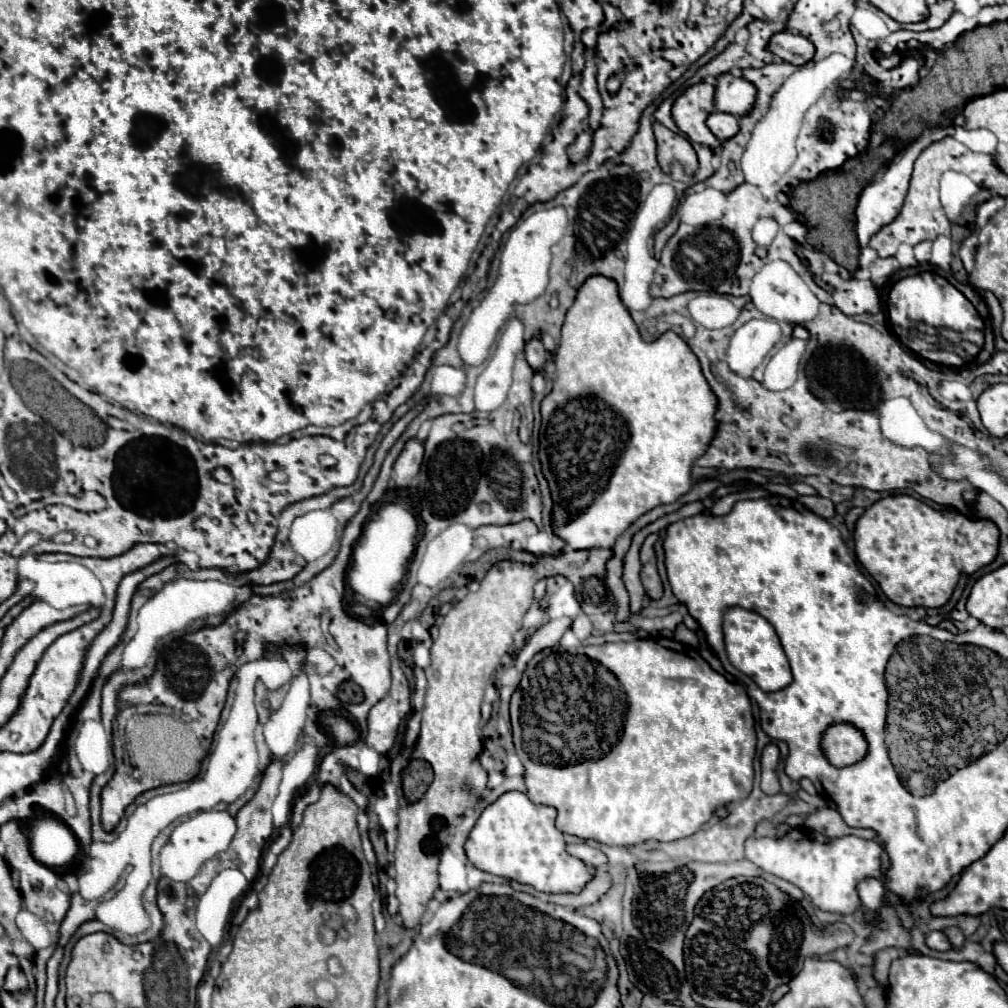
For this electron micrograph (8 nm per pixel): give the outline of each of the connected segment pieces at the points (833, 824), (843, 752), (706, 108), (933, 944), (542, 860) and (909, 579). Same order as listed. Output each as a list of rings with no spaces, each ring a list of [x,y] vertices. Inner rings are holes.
[[[819,809],[813,815],[805,817],[805,827],[815,829],[823,833],[825,837],[845,837],[845,835],[857,835],[861,839],[877,839],[877,833],[873,829],[855,829],[849,827],[843,817],[835,809]]]
[[[831,725],[823,737],[823,751],[835,767],[853,765],[867,753],[867,741],[863,741],[863,733],[851,729],[851,725]]]
[[[697,83],[689,87],[673,105],[673,119],[677,127],[689,137],[689,141],[701,143],[711,149],[721,147],[721,141],[705,125],[705,119],[715,109],[713,95],[713,85]]]
[[[931,931],[931,933],[927,933],[925,945],[927,945],[929,949],[935,949],[935,951],[949,951],[949,949],[951,949],[951,943],[949,943],[949,939],[945,937],[943,931]]]
[[[509,791],[491,803],[477,819],[465,851],[481,871],[533,885],[545,893],[577,893],[591,879],[591,869],[565,851],[565,835],[555,827],[557,811],[535,805],[521,791]]]
[[[897,495],[875,501],[855,525],[855,553],[859,563],[879,581],[883,593],[905,607],[941,607],[953,595],[961,573],[975,573],[997,557],[999,529],[987,519],[969,519],[957,511],[935,511],[923,501]]]

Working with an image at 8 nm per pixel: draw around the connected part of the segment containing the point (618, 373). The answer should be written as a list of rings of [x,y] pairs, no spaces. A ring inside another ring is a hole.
[[[589,277],[583,287],[577,293],[575,303],[571,305],[571,309],[567,311],[565,323],[563,323],[563,333],[561,333],[561,343],[555,351],[555,367],[557,367],[557,377],[553,381],[553,391],[541,401],[541,429],[539,429],[539,461],[541,461],[541,469],[543,475],[549,483],[551,489],[551,499],[553,499],[553,511],[551,511],[551,527],[553,533],[565,541],[565,545],[573,551],[579,549],[601,549],[607,547],[611,549],[611,545],[615,545],[615,541],[629,529],[631,523],[635,523],[641,515],[645,515],[647,511],[655,509],[657,505],[665,505],[665,503],[675,503],[681,495],[685,495],[691,487],[693,487],[693,479],[691,479],[691,467],[693,463],[707,451],[711,439],[717,433],[719,421],[715,419],[717,413],[717,397],[711,391],[707,379],[701,373],[701,365],[697,355],[689,349],[689,345],[675,335],[673,331],[665,331],[661,335],[661,341],[643,341],[639,335],[639,329],[635,325],[635,321],[631,319],[631,315],[627,313],[625,305],[619,299],[617,293],[617,285],[615,281],[607,279],[607,277]]]

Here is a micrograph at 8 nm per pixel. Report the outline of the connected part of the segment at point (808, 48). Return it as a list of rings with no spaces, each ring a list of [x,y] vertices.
[[[781,31],[771,37],[771,53],[791,65],[805,65],[813,59],[815,45],[803,35]]]

